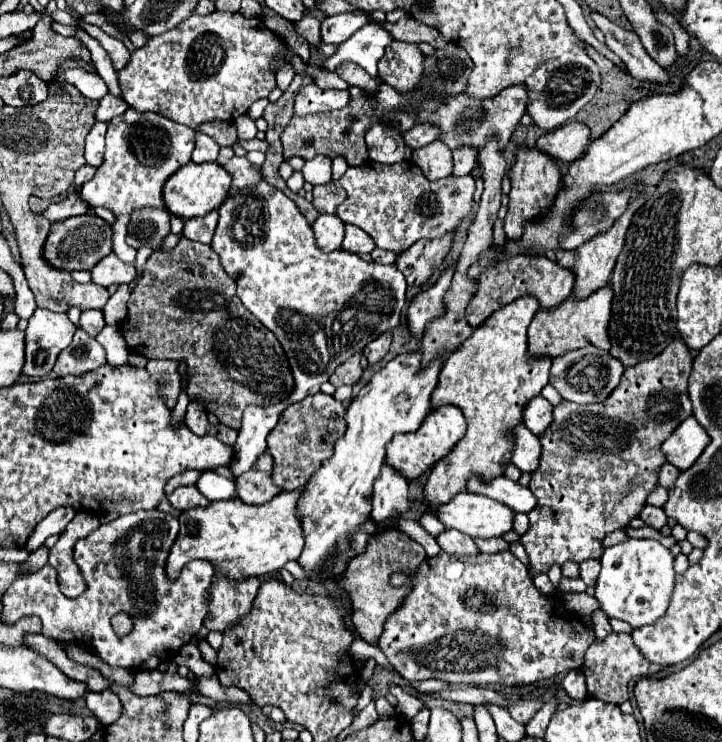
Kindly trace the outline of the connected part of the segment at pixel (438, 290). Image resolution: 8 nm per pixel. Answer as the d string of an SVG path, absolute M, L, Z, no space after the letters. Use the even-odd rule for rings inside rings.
M448 267L440 279L436 281L436 285L420 295L416 295L408 307L408 329L412 335L416 335L418 339L422 337L424 333L424 327L428 321L440 317L444 313L444 303L442 303L442 297L444 293L448 291L450 287L450 281L452 281L452 273L454 273L454 267Z

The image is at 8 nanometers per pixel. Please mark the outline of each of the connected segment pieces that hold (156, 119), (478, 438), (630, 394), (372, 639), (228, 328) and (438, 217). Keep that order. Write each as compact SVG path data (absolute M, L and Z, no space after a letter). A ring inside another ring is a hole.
M130 107L126 113L114 117L108 123L104 163L96 169L96 175L80 187L80 193L90 207L102 205L116 213L116 223L112 225L114 231L112 243L114 253L122 261L132 263L136 259L136 249L124 241L130 213L140 207L158 207L158 205L164 207L162 187L166 179L182 165L186 165L190 161L190 155L194 163L212 163L216 161L218 151L220 147L212 137L204 133L194 133L190 127L178 125L158 113L136 113ZM194 135L196 135L196 147L194 147Z
M520 297L520 299L512 301L510 305L492 313L492 317L488 317L488 321L484 321L480 327L476 327L472 337L466 339L460 345L460 349L456 349L444 361L444 367L442 367L440 377L438 377L438 385L432 393L432 411L442 407L442 405L460 407L466 421L468 421L468 431L456 443L452 453L448 453L448 457L444 457L442 461L436 463L436 467L432 469L432 473L428 477L428 483L424 485L424 503L428 505L428 509L432 513L436 513L438 507L448 503L456 493L466 491L468 477L472 477L472 475L478 475L478 477L504 475L504 469L508 467L510 455L512 455L514 439L510 435L514 431L514 425L522 423L524 405L528 405L528 401L532 397L540 395L542 387L548 383L548 377L550 377L550 363L552 361L548 361L548 359L540 361L540 359L534 359L528 355L526 329L530 325L530 321L534 319L536 311L538 311L538 301L534 301L534 297Z
M682 339L672 341L660 355L650 361L624 371L620 385L604 401L604 405L578 405L564 401L554 407L554 421L540 437L542 457L540 467L532 473L530 491L538 499L538 505L528 513L530 529L522 535L522 545L530 559L530 575L548 573L552 563L586 559L600 559L602 539L616 529L628 527L646 505L648 493L658 485L660 465L666 463L660 445L670 433L692 415L692 405L686 393L688 375L692 371L692 355Z
M384 531L380 535L372 535L368 541L368 549L364 555L354 557L348 563L348 569L340 581L340 587L352 597L352 623L356 633L366 641L376 645L380 633L384 631L384 621L400 607L400 601L408 597L408 589L404 585L390 585L388 577L392 573L414 573L416 567L426 559L424 547L398 531Z
M180 237L172 251L154 251L148 257L142 277L130 295L128 315L120 323L120 331L128 349L144 355L146 359L184 361L188 399L202 403L202 407L216 415L226 427L240 429L242 411L246 405L278 403L292 391L292 373L278 339L242 305L236 295L236 283L224 273L210 245Z
M366 161L360 167L350 167L338 183L348 197L336 209L336 215L344 223L366 231L380 249L394 253L406 251L422 237L436 239L454 231L470 213L474 195L472 175L458 179L450 175L440 181L428 181L412 161L394 165Z

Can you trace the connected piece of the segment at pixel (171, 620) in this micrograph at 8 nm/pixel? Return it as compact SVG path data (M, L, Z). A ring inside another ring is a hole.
M158 509L152 511L136 511L118 517L106 525L100 525L88 537L82 537L74 545L74 559L80 567L88 589L82 597L68 599L62 595L56 571L46 565L36 573L18 577L2 597L2 619L6 623L16 623L26 615L36 615L42 619L42 633L54 641L80 641L96 647L100 659L112 667L124 667L130 671L146 671L156 669L162 661L172 661L182 645L186 645L200 629L204 619L208 617L208 599L210 587L214 583L214 567L208 561L192 561L188 563L176 581L170 581L164 573L164 563L170 553L172 543L178 535L178 519L170 513L162 513ZM116 613L128 613L134 619L134 631L126 637L118 637L110 625L110 619Z

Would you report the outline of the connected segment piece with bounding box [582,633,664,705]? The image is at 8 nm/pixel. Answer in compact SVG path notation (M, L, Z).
M610 633L606 639L596 639L588 651L586 651L586 661L584 661L584 677L586 677L586 685L588 685L588 695L596 697L604 703L614 703L620 705L624 701L628 701L628 683L640 677L652 677L656 673L660 673L664 667L650 663L648 659L644 659L644 655L640 653L640 649L636 649L632 637L628 633Z

